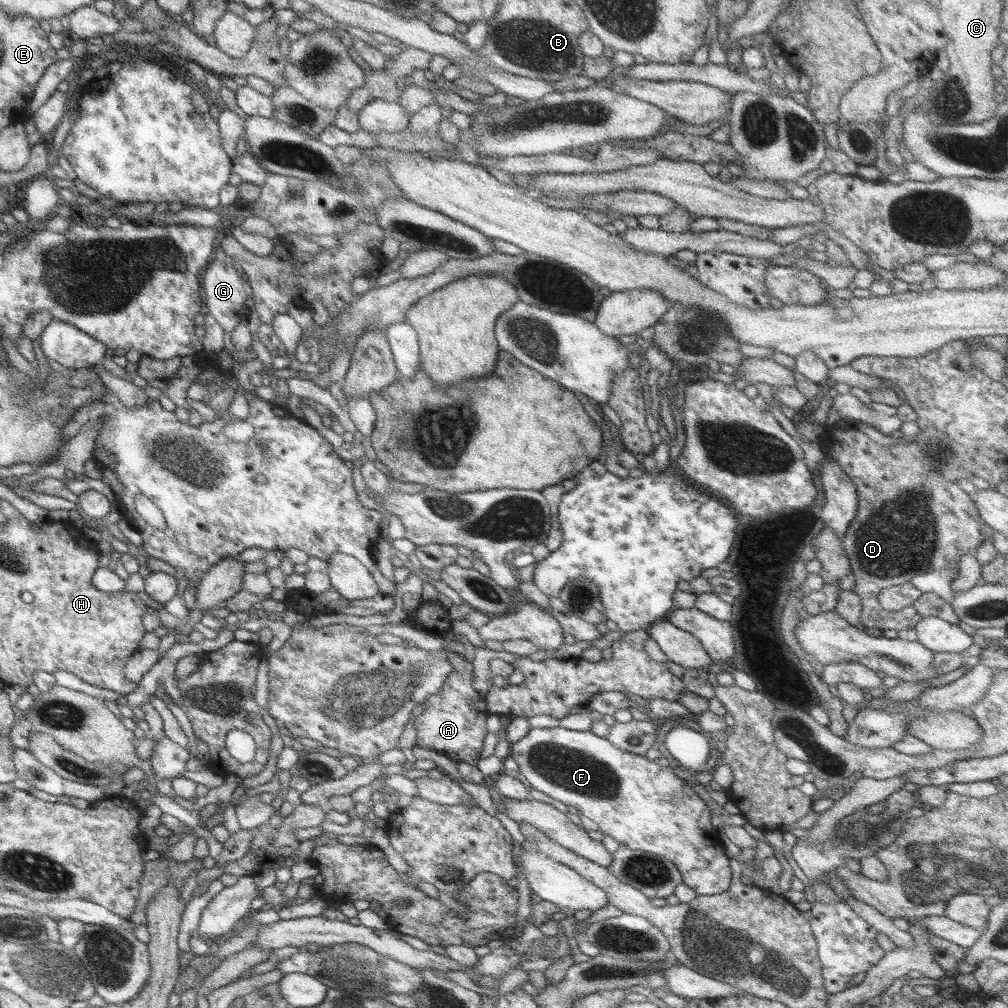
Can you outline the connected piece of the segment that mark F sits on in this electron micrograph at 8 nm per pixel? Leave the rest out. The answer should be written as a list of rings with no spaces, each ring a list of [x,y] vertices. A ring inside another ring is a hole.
[[[562,727],[531,728],[509,749],[509,756],[518,765],[518,773],[534,790],[574,806],[577,814],[590,818],[598,824],[604,836],[611,836],[621,847],[649,852],[671,860],[681,872],[681,877],[697,895],[710,896],[724,892],[731,885],[730,859],[725,853],[720,835],[710,821],[711,808],[688,785],[666,766],[662,768],[645,756],[624,752],[597,736],[588,728],[584,732],[566,730]]]

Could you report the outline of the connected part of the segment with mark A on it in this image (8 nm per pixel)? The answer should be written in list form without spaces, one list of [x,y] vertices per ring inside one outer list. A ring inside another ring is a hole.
[[[454,652],[448,654],[452,672],[436,694],[426,698],[424,710],[414,717],[416,728],[416,745],[420,748],[436,751],[450,760],[477,767],[478,755],[482,752],[484,738],[487,734],[486,718],[488,713],[484,704],[484,695],[472,688],[472,664],[462,655]]]

